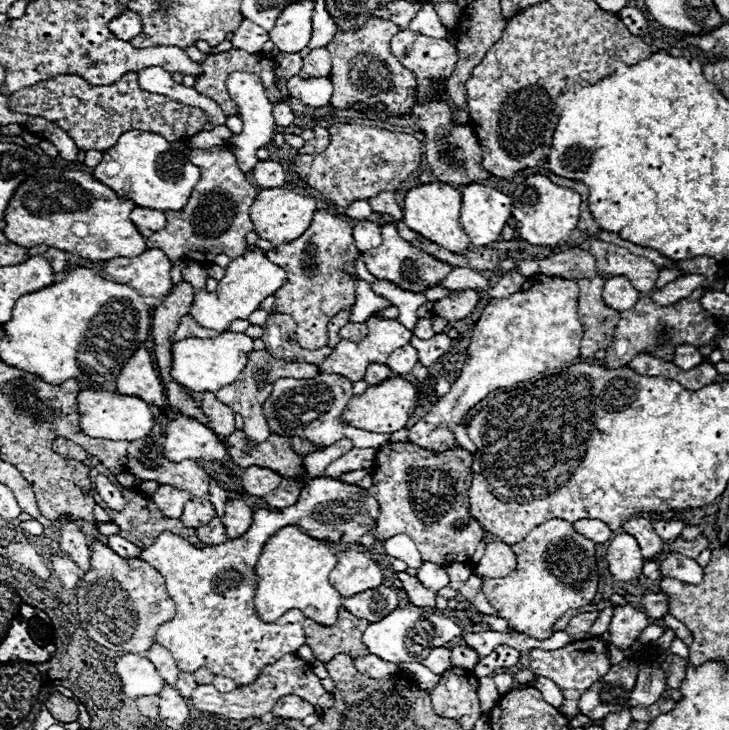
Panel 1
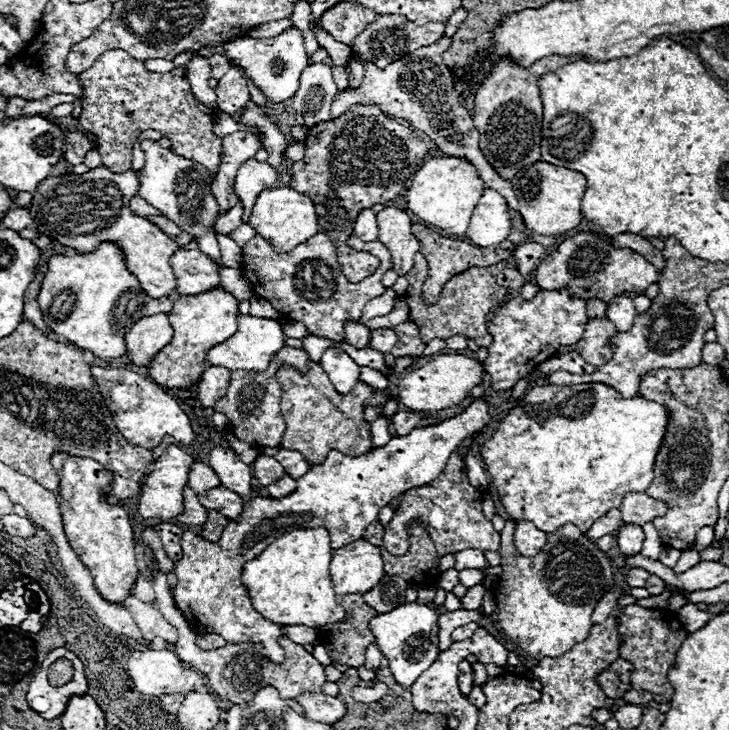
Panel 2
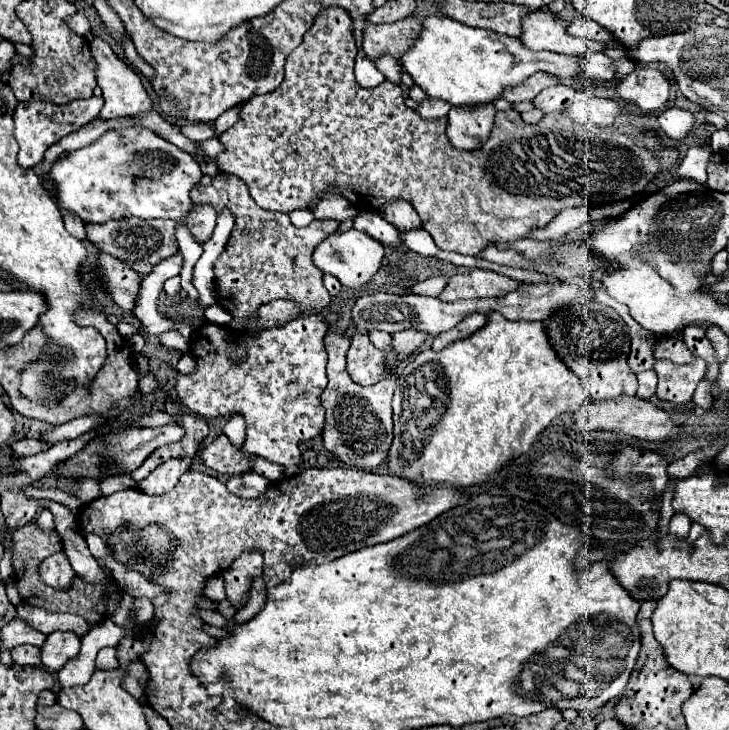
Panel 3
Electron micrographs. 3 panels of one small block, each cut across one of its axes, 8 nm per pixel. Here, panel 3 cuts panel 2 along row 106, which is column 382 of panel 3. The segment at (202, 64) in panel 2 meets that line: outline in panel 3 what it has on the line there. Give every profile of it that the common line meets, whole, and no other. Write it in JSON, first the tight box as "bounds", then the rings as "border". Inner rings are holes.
{"bounds":[380,200,423,232],"border":[[[404,200],[400,202],[394,202],[390,206],[386,206],[382,212],[380,212],[388,222],[392,222],[398,230],[402,232],[408,232],[410,228],[422,228],[423,222],[418,216],[417,212],[410,206],[406,204]],[[420,222],[420,224],[418,224]]]}

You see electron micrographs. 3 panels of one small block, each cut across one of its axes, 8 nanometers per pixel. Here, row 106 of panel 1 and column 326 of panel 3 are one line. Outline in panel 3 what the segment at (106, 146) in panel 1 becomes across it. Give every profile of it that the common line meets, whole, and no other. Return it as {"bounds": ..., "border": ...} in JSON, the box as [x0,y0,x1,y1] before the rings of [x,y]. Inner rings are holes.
{"bounds":[216,8,680,256],"border":[[[326,8],[326,10],[322,10],[316,16],[310,32],[304,34],[304,42],[286,58],[282,84],[274,92],[270,92],[270,94],[254,96],[252,100],[248,100],[242,106],[240,120],[220,136],[220,142],[224,144],[226,152],[222,152],[216,158],[218,166],[226,174],[232,174],[232,176],[238,176],[240,180],[244,180],[246,186],[248,186],[250,196],[256,200],[256,204],[260,208],[278,210],[278,212],[286,212],[286,214],[292,212],[292,210],[314,210],[318,200],[322,200],[326,196],[326,192],[330,192],[332,188],[336,188],[356,208],[362,208],[362,210],[366,208],[366,210],[374,210],[374,212],[378,212],[382,206],[402,198],[402,200],[410,202],[412,208],[418,212],[426,232],[432,236],[432,240],[434,240],[434,244],[438,248],[450,250],[450,252],[458,252],[458,254],[476,256],[476,254],[480,254],[492,242],[510,242],[510,240],[526,238],[532,228],[546,226],[560,210],[574,208],[574,206],[578,206],[586,198],[602,200],[604,202],[604,198],[610,198],[610,196],[614,196],[616,200],[622,200],[622,198],[630,198],[634,194],[640,194],[640,192],[646,190],[646,186],[650,184],[652,178],[656,178],[662,170],[666,170],[666,168],[670,168],[670,166],[674,166],[678,162],[680,152],[676,148],[662,146],[660,140],[652,132],[644,132],[644,130],[640,130],[636,126],[618,126],[618,124],[608,126],[608,128],[580,126],[580,124],[576,124],[572,120],[566,120],[566,118],[562,122],[554,124],[554,116],[550,116],[550,114],[546,114],[538,124],[526,124],[526,122],[522,122],[520,114],[514,112],[514,110],[498,110],[496,112],[490,138],[480,148],[476,148],[472,152],[458,150],[458,148],[454,148],[450,144],[450,140],[446,136],[448,120],[446,118],[438,118],[438,120],[424,120],[424,118],[420,118],[420,114],[416,110],[412,110],[412,108],[408,108],[404,104],[405,99],[402,98],[402,88],[398,84],[392,84],[392,82],[384,80],[382,84],[378,84],[378,88],[362,88],[356,82],[354,59],[358,49],[356,44],[354,44],[354,36],[352,36],[352,28],[350,26],[352,26],[350,16],[342,8]],[[564,140],[570,140],[570,148],[574,148],[574,156],[578,156],[578,160],[582,160],[582,172],[574,170],[574,156],[564,152],[566,150],[564,148]]]}

